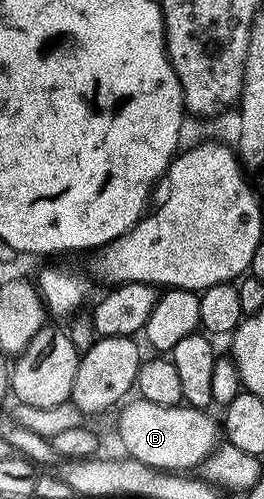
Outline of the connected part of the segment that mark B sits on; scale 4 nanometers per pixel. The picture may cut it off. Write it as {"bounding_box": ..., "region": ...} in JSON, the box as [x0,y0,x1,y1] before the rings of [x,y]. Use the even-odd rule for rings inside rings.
{"bounding_box":[116,397,222,472],"region":[[[142,397],[132,401],[125,401],[119,407],[120,419],[116,422],[127,457],[165,472],[188,472],[191,466],[199,467],[212,457],[217,449],[216,441],[221,441],[222,430],[208,410],[198,410],[187,404],[159,406]]]}

